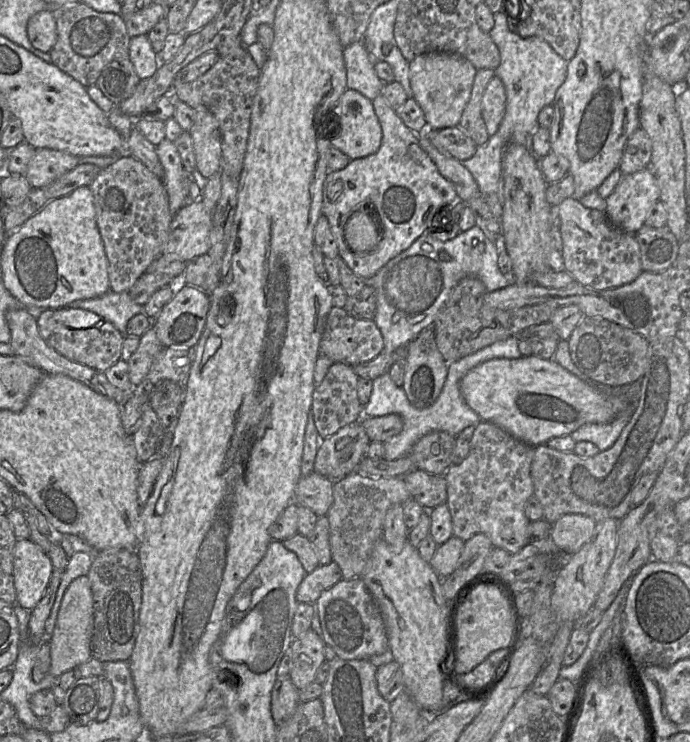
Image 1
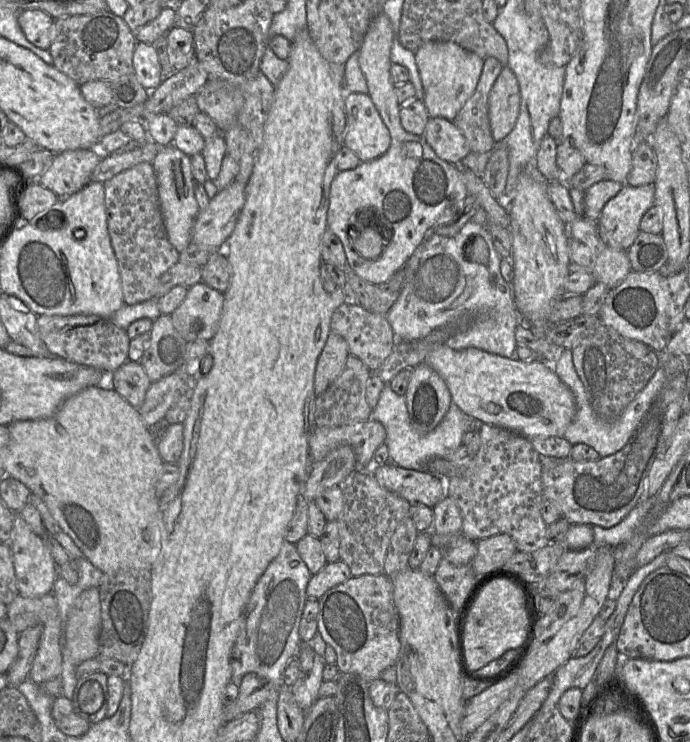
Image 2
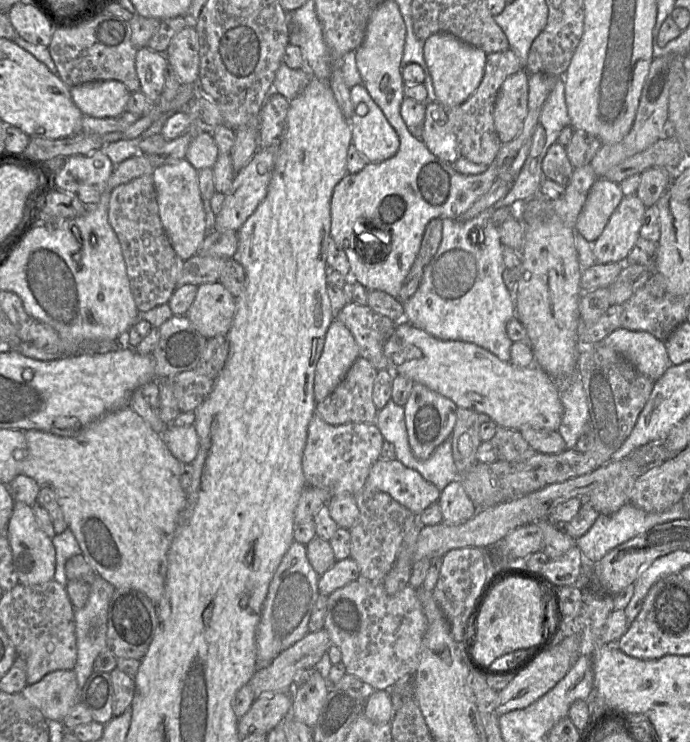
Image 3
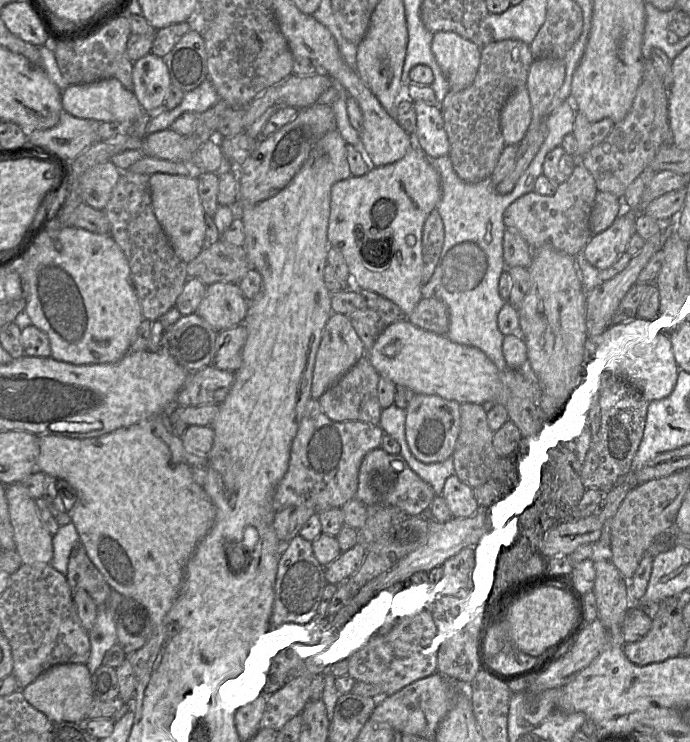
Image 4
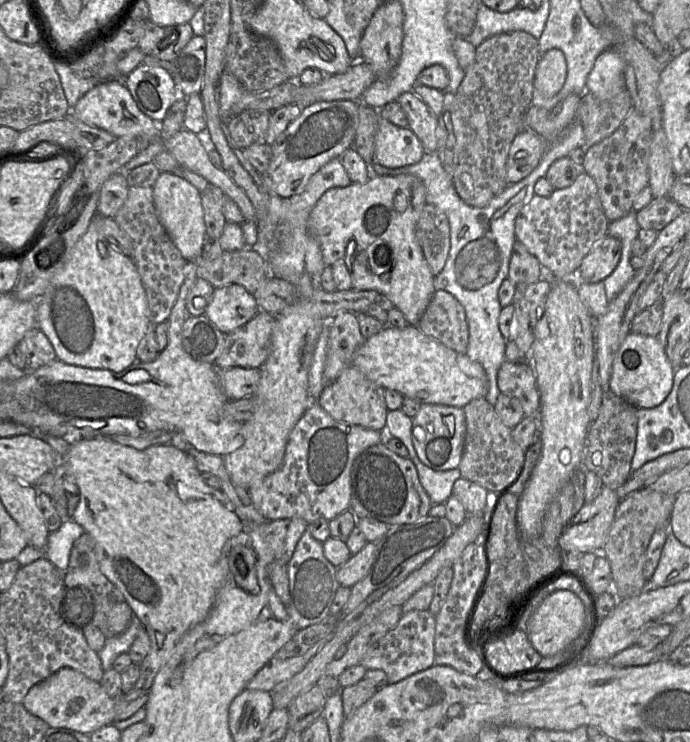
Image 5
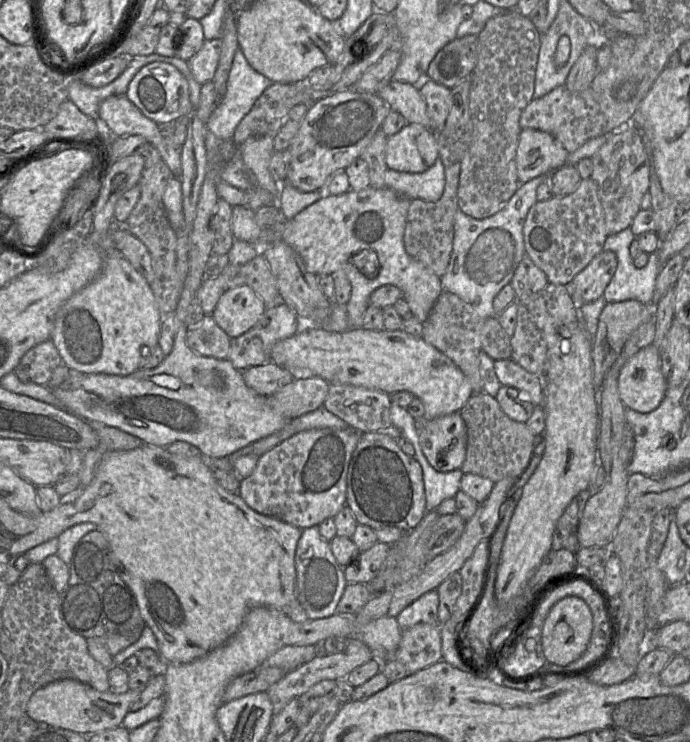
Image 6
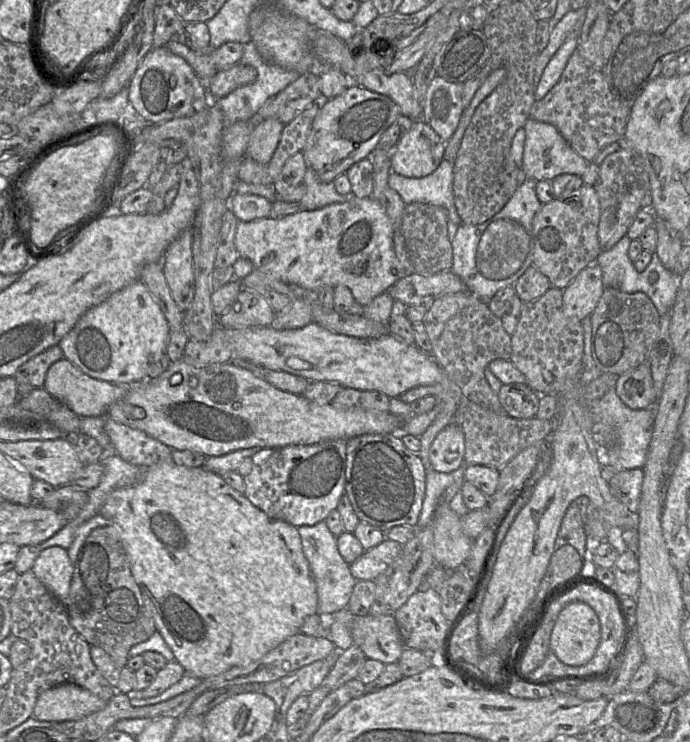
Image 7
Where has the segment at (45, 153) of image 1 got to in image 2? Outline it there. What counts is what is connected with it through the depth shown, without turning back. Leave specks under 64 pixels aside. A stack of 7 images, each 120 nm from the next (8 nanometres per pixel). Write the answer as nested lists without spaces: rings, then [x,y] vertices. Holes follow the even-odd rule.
[[[96,149],[54,153],[50,168],[37,180],[59,198],[69,197],[91,182],[91,175],[103,158]]]

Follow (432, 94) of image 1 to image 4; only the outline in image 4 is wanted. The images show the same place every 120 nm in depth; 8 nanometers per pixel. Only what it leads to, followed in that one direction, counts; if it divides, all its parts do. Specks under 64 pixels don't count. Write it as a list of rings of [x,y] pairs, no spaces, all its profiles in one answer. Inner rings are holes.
[[[438,31],[433,35],[431,50],[450,91],[465,89],[473,83],[481,58],[476,44],[457,33]]]

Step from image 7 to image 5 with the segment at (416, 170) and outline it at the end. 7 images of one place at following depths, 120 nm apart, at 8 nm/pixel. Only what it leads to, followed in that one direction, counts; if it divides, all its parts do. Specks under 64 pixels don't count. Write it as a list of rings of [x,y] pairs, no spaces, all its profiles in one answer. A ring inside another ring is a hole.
[[[379,115],[375,137],[375,162],[388,168],[418,163],[425,148],[410,127],[399,127]]]

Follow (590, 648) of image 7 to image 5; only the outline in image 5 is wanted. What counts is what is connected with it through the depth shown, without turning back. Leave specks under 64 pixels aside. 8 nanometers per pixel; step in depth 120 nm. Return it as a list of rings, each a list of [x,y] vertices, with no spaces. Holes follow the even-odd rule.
[[[559,590],[548,596],[528,621],[527,634],[531,645],[542,656],[555,656],[580,637],[585,627],[586,610],[581,599],[573,592]]]

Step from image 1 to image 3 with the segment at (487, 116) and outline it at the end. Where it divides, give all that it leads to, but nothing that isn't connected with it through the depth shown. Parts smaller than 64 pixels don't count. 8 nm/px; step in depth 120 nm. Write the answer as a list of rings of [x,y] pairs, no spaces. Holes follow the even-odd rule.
[[[522,69],[508,76],[498,91],[493,117],[502,143],[513,140],[523,128],[528,114],[529,75]]]

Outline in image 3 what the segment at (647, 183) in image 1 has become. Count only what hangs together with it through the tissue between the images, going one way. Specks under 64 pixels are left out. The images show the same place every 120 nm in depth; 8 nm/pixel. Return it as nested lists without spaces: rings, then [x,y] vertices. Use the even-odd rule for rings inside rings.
[[[636,195],[623,196],[601,235],[591,243],[597,263],[624,262],[637,241],[646,207]]]

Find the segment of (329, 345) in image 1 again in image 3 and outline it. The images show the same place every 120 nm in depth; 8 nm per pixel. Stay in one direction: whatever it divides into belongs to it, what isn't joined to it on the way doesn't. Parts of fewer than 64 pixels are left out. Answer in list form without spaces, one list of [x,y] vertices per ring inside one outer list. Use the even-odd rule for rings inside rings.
[[[348,302],[336,319],[353,335],[361,357],[367,359],[378,371],[387,369],[388,363],[383,349],[396,327],[392,319],[375,312],[368,305],[362,306],[353,302]]]

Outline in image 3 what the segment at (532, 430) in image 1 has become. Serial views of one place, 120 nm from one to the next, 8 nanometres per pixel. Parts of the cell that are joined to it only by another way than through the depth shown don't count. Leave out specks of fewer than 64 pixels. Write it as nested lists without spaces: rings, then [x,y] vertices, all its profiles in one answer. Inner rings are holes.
[[[405,320],[395,322],[396,327],[384,345],[387,370],[392,376],[403,375],[416,383],[452,400],[458,408],[467,408],[487,414],[498,426],[520,429],[522,426],[558,430],[563,405],[556,382],[541,367],[518,367],[500,360],[496,355],[474,343],[440,340]]]

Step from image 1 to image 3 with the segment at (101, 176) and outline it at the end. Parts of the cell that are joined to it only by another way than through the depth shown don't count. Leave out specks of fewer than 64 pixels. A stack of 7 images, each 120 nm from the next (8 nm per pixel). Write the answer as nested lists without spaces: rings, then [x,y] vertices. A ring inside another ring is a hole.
[[[145,174],[113,189],[108,221],[116,233],[139,312],[168,303],[177,286],[184,261],[177,255],[163,229],[152,174]]]

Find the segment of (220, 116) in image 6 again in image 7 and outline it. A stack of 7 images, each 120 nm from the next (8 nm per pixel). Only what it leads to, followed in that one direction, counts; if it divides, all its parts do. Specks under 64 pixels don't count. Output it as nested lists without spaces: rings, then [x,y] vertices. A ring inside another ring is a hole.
[[[252,41],[243,44],[243,47],[243,55],[239,62],[254,67],[257,70],[257,79],[253,83],[238,87],[228,95],[215,101],[215,105],[223,113],[223,128],[237,121],[248,121],[270,97],[285,89],[301,76],[295,70],[267,62],[260,55]]]

